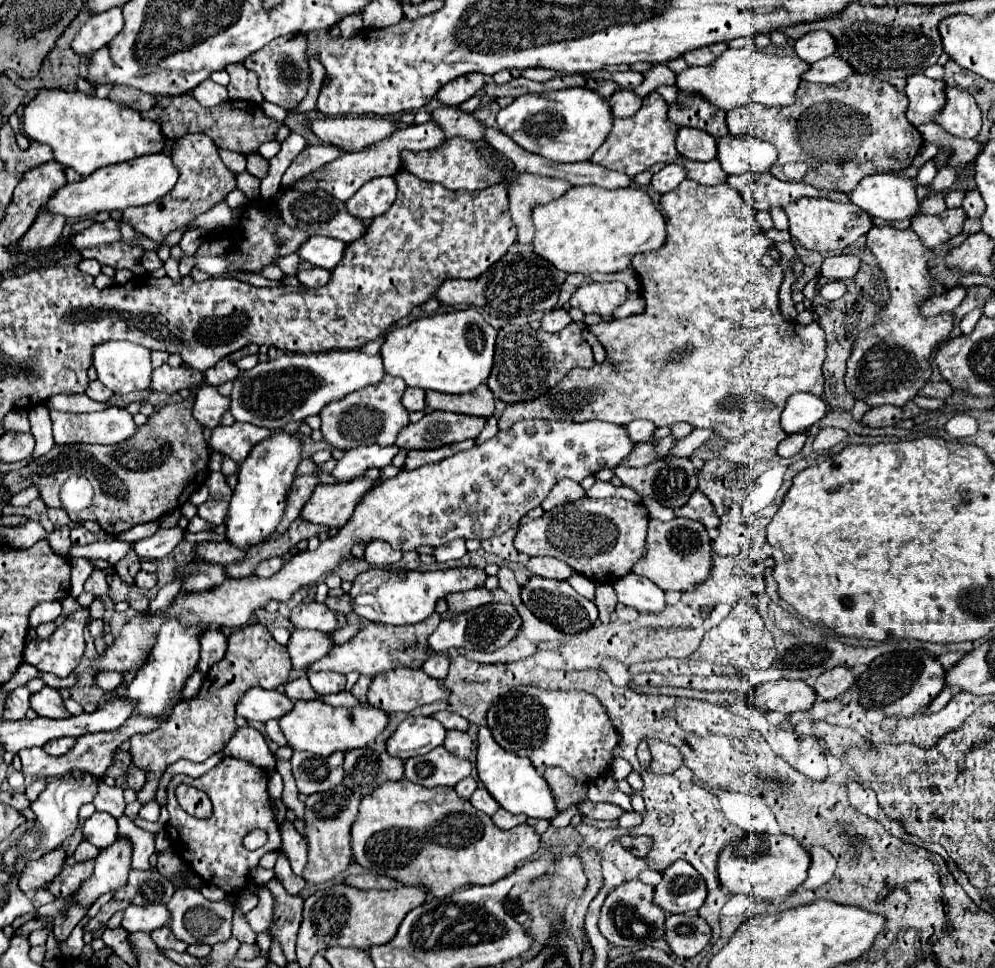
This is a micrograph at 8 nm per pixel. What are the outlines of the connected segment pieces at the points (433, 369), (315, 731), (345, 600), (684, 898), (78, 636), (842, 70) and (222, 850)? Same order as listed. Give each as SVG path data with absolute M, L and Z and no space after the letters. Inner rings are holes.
M473 308L433 314L387 334L381 348L383 366L387 374L403 378L407 386L445 394L465 394L487 382L493 368L495 338L495 328Z
M321 700L295 702L293 710L279 718L279 726L293 750L311 752L315 756L329 756L337 750L349 752L353 748L365 748L373 742L389 724L385 712L373 706L353 706L353 708L333 708Z
M343 594L341 598L331 598L331 596L327 596L327 598L325 598L325 604L331 606L331 610L337 612L337 614L349 614L349 612L351 612L351 604L349 604L349 596L347 596L347 594Z
M677 860L663 872L663 880L655 888L653 904L667 914L689 914L697 912L705 898L707 888L701 874L685 860Z
M81 608L53 632L49 640L33 640L25 646L23 660L41 672L69 676L85 654L83 630L89 622L89 608Z
M829 56L829 58L823 58L821 62L815 62L811 70L803 74L803 80L817 82L817 84L834 84L845 80L853 73L855 71L849 68L849 64L845 64L845 60L841 60L839 56Z
M223 758L215 768L211 768L209 772L205 772L201 778L191 778L191 776L185 776L185 774L175 774L169 784L167 784L167 810L169 810L169 822L167 822L167 836L171 840L171 848L185 860L185 864L201 878L205 880L207 884L213 884L217 888L221 888L225 894L233 896L233 894L239 894L243 888L247 888L247 880L249 880L249 874L253 868L257 868L257 862L263 854L267 852L275 852L281 848L281 832L275 824L275 816L273 816L273 810L271 810L271 802L269 802L269 794L267 794L267 774L263 768L257 768L245 760L237 760L237 758ZM177 784L191 784L195 788L207 792L211 802L213 802L213 816L207 818L207 820L199 820L199 818L193 818L189 816L181 806L179 802L175 800L175 786ZM251 830L265 830L267 832L267 842L263 848L255 850L255 852L249 852L245 846L243 846L243 838L251 832Z

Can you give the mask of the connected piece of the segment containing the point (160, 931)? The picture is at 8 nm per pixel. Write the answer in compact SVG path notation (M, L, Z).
M167 926L153 930L153 932L151 932L151 938L153 938L153 942L155 942L159 948L171 948L171 950L177 950L177 952L185 952L185 948L187 948L187 944L181 942L181 940L177 940Z

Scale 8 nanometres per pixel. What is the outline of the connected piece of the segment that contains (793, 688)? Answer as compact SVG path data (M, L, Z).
M777 680L765 682L751 690L749 702L757 708L779 710L779 712L797 712L809 710L817 700L817 694L807 682L799 680Z

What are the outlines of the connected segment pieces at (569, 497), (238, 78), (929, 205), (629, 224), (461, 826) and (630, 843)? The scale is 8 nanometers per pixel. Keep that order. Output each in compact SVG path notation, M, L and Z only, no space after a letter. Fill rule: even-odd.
M565 478L565 480L559 480L559 482L553 486L553 490L551 490L551 492L547 494L547 498L543 500L541 508L543 508L543 510L551 510L551 508L555 508L555 506L559 506L559 504L575 502L575 500L579 500L579 498L583 498L583 496L585 496L585 490L581 488L581 484Z
M231 64L227 68L231 82L227 86L231 100L247 100L255 104L263 104L263 94L257 86L257 74L247 70L243 64Z
M933 194L933 196L925 198L925 200L919 204L919 214L937 216L937 214L941 214L943 210L947 210L947 204L945 204L945 198L943 198L941 194Z
M575 186L559 200L553 200L545 206L537 206L533 210L533 224L535 224L535 240L533 248L535 252L549 260L555 268L571 274L579 272L585 278L589 278L595 272L623 272L623 268L631 266L631 260L635 254L651 252L661 246L665 246L667 230L665 220L661 212L655 208L651 196L645 190L639 188L597 188L597 186Z
M407 778L385 782L361 800L351 836L353 856L367 872L389 876L405 886L421 886L435 898L463 886L493 884L539 850L539 836L529 824L499 830L487 814L459 798L453 788L429 790ZM435 844L447 852L435 852Z
M621 836L619 844L637 858L645 858L651 848L651 840L647 836Z

